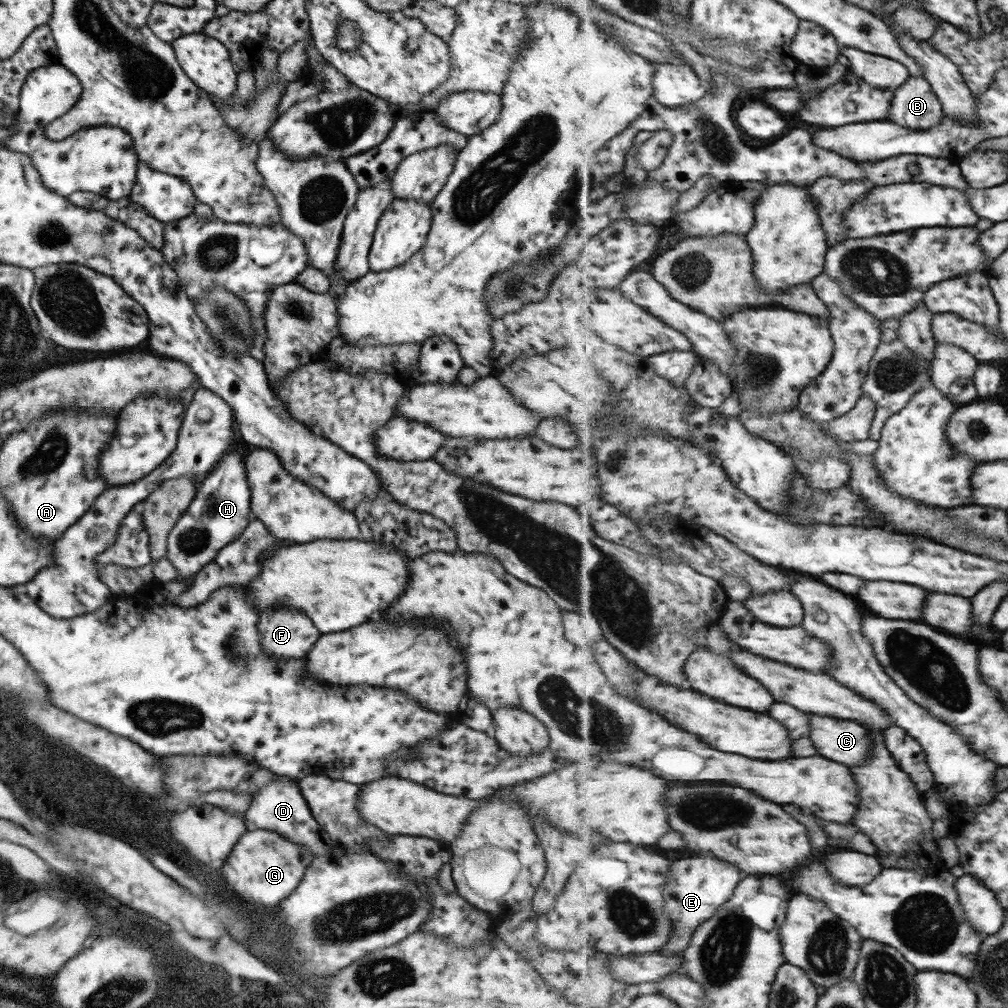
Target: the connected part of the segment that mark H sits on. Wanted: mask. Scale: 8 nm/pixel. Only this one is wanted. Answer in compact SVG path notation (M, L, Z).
M236 443L198 483L189 506L169 531L164 557L178 572L178 580L190 581L202 566L215 558L218 550L233 542L254 519L250 509L243 448Z

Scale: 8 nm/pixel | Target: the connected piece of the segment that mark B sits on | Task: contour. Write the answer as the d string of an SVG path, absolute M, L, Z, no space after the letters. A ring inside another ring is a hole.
M910 76L907 84L900 86L894 93L891 112L888 116L893 122L913 130L929 130L942 123L942 118L945 117L944 107L936 91L932 89L932 83L923 76Z

